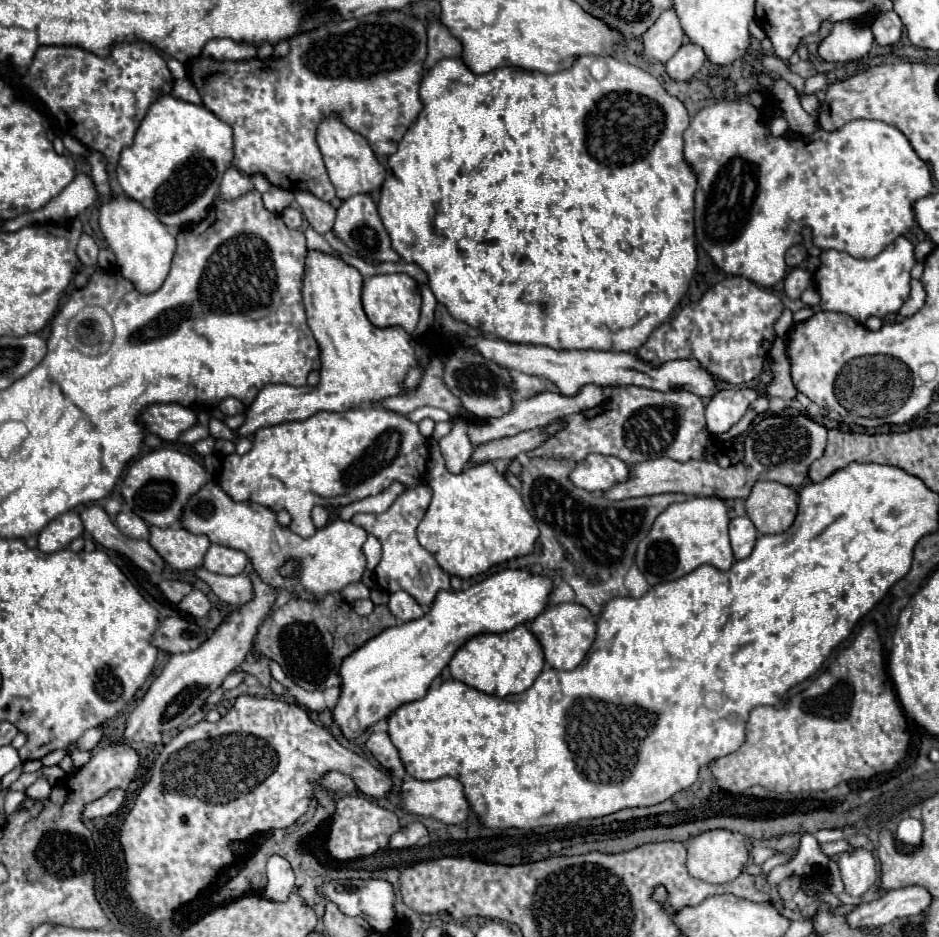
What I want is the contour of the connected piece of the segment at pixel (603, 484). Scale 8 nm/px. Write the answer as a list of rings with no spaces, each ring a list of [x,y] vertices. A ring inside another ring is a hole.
[[[588,454],[570,472],[570,480],[574,482],[574,486],[584,488],[588,492],[604,492],[616,482],[624,482],[628,474],[630,474],[630,468],[620,458]]]

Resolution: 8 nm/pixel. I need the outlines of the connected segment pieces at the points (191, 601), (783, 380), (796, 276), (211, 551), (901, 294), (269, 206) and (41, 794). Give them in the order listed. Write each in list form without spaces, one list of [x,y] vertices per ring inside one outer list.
[[[192,590],[192,592],[178,604],[178,608],[180,608],[182,612],[186,612],[186,614],[192,614],[192,616],[196,616],[196,618],[202,618],[202,616],[206,616],[208,610],[210,610],[210,600],[206,598],[204,592]]]
[[[788,334],[776,338],[776,342],[774,342],[774,346],[778,346],[778,364],[774,360],[770,360],[774,380],[766,388],[766,394],[782,398],[782,400],[794,400],[796,398],[796,388],[794,388],[792,378],[790,378],[790,358],[788,358],[786,342],[788,342]]]
[[[794,268],[784,278],[784,292],[788,298],[800,298],[802,292],[812,284],[812,274],[804,268]]]
[[[212,544],[204,556],[204,568],[216,574],[226,574],[226,576],[236,576],[242,574],[244,568],[248,564],[246,554],[220,546],[220,544]]]
[[[898,236],[876,258],[858,260],[846,252],[824,250],[820,254],[820,268],[814,274],[814,284],[822,296],[820,308],[850,314],[856,322],[866,322],[870,316],[898,314],[910,296],[910,272],[916,264],[914,246],[904,236]]]
[[[272,186],[272,188],[262,196],[262,202],[264,202],[266,210],[276,212],[276,214],[280,214],[292,200],[294,200],[294,194],[292,194],[290,190],[282,190],[282,188],[276,188],[276,186]]]
[[[38,776],[38,780],[26,790],[30,798],[46,798],[50,794],[50,784],[46,784],[46,776]]]

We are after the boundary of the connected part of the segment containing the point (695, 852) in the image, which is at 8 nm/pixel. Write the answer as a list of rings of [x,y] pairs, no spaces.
[[[730,830],[702,832],[696,838],[692,838],[688,844],[688,872],[704,882],[712,882],[712,884],[732,882],[744,870],[746,862],[748,862],[748,850],[744,842]]]

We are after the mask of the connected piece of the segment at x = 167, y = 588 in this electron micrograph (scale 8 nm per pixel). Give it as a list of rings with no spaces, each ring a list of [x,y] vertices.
[[[164,580],[160,582],[160,590],[172,604],[178,604],[192,590],[192,586],[186,582],[178,582],[178,580]]]

